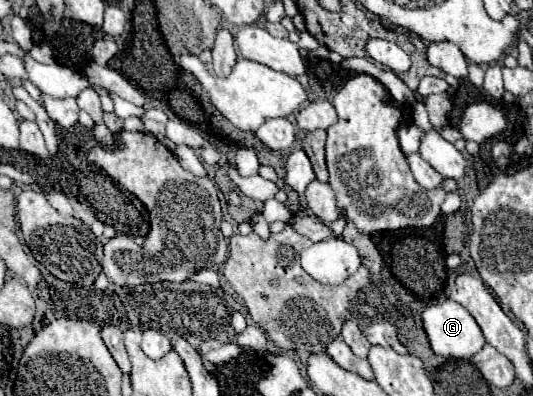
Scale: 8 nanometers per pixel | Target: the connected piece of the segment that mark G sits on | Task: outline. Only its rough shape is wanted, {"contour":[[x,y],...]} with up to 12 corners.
{"contour":[[453,300],[423,310],[433,352],[467,360],[485,344],[475,318]]}

